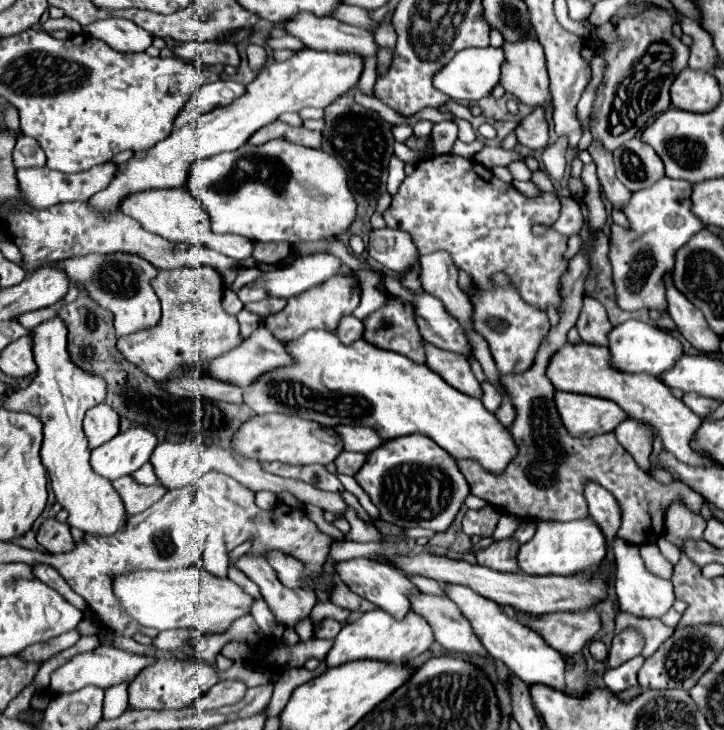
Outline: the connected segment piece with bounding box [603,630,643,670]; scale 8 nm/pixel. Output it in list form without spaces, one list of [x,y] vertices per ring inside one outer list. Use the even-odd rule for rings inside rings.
[[[625,630],[619,636],[615,636],[613,644],[611,644],[611,650],[609,650],[609,656],[603,662],[605,670],[617,668],[617,666],[625,664],[629,658],[639,656],[641,654],[641,644],[643,644],[641,634],[637,634],[633,630]]]

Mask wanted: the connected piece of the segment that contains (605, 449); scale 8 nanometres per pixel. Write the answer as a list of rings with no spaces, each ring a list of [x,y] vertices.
[[[579,252],[569,262],[569,272],[561,276],[561,310],[559,310],[559,324],[551,326],[545,340],[541,340],[541,348],[533,358],[529,372],[521,376],[499,376],[499,384],[505,388],[513,408],[517,408],[515,424],[507,426],[513,440],[517,440],[517,460],[505,468],[501,476],[493,476],[485,472],[481,464],[475,460],[461,460],[459,468],[465,474],[471,494],[487,500],[491,506],[505,514],[513,514],[519,520],[579,520],[587,518],[587,502],[583,498],[583,488],[589,482],[595,482],[609,490],[621,510],[623,510],[623,536],[627,544],[641,546],[653,544],[663,536],[665,528],[665,514],[671,504],[681,502],[691,512],[699,514],[705,500],[695,494],[685,484],[661,484],[653,480],[651,472],[637,466],[633,456],[617,442],[615,434],[601,434],[593,438],[575,438],[571,436],[565,426],[561,424],[559,412],[555,408],[555,388],[545,376],[545,368],[549,358],[567,342],[569,328],[575,326],[577,316],[583,306],[585,294],[585,276],[589,272],[589,262],[583,252]]]

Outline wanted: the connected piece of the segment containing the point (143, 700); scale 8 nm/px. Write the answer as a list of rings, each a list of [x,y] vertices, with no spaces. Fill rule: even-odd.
[[[173,656],[157,658],[155,664],[143,668],[129,686],[129,706],[137,710],[167,710],[167,708],[187,708],[201,694],[205,694],[219,676],[211,664],[193,656]]]

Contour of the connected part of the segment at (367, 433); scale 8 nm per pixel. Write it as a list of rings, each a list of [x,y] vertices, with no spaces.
[[[337,426],[335,430],[341,436],[341,440],[345,442],[345,450],[351,450],[351,452],[369,454],[371,450],[375,450],[375,448],[379,448],[383,444],[381,436],[373,428],[365,428],[365,426]]]

